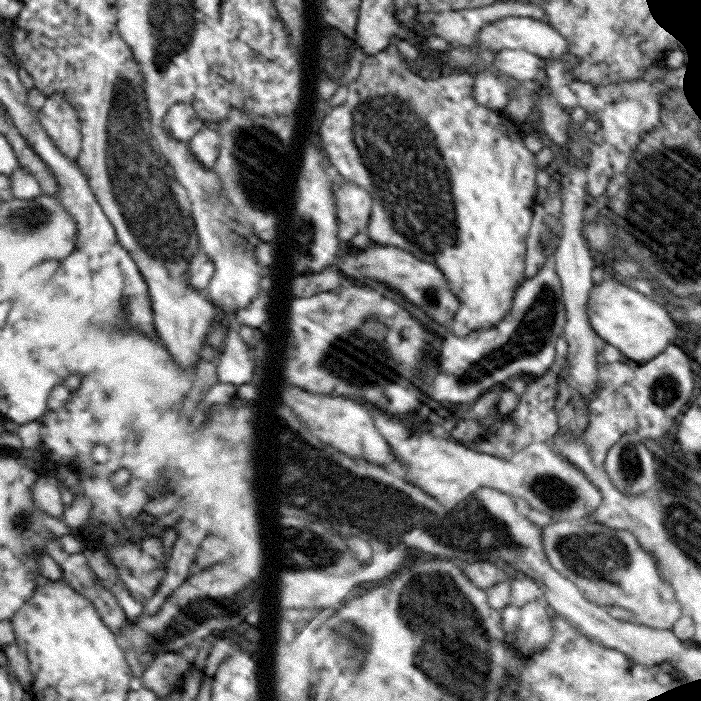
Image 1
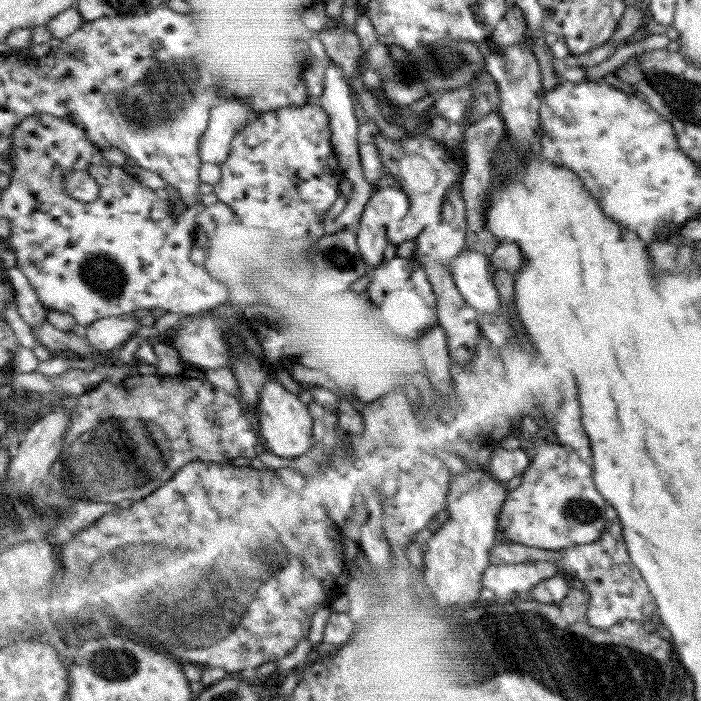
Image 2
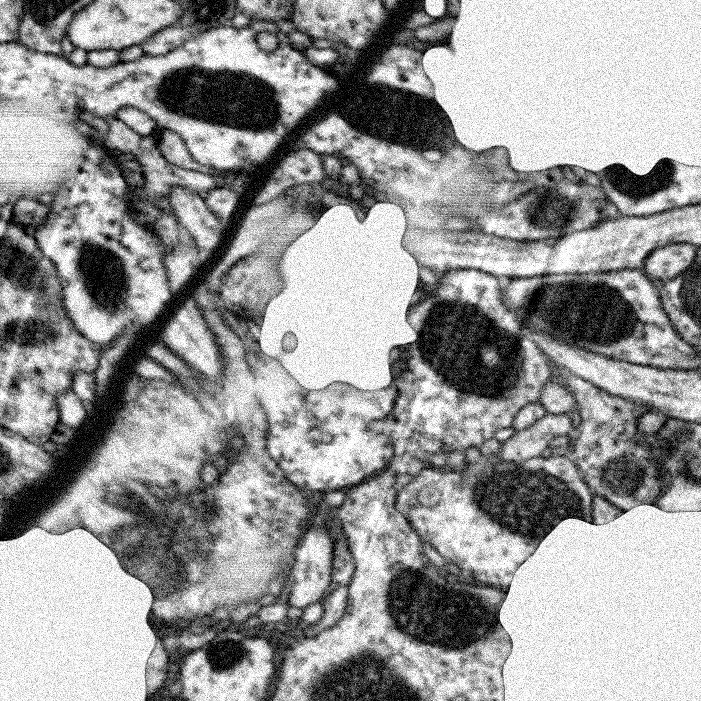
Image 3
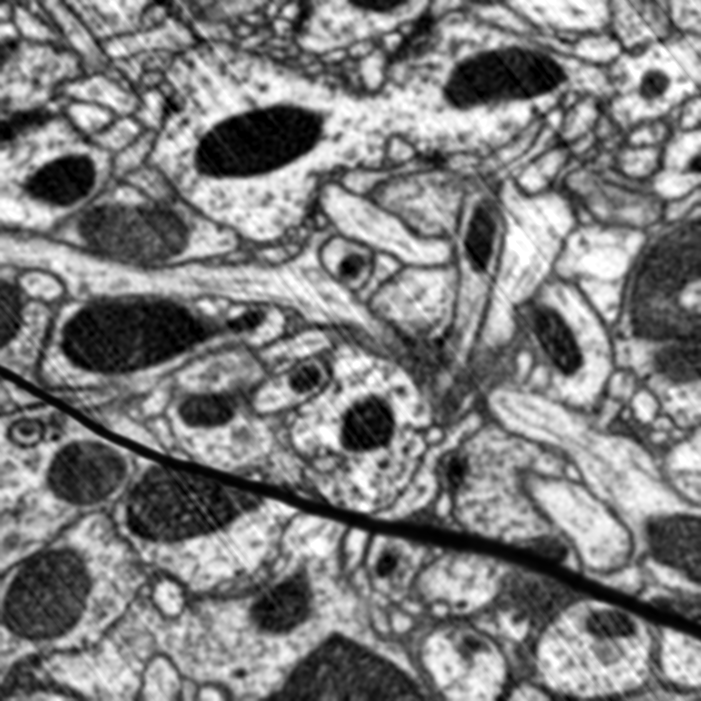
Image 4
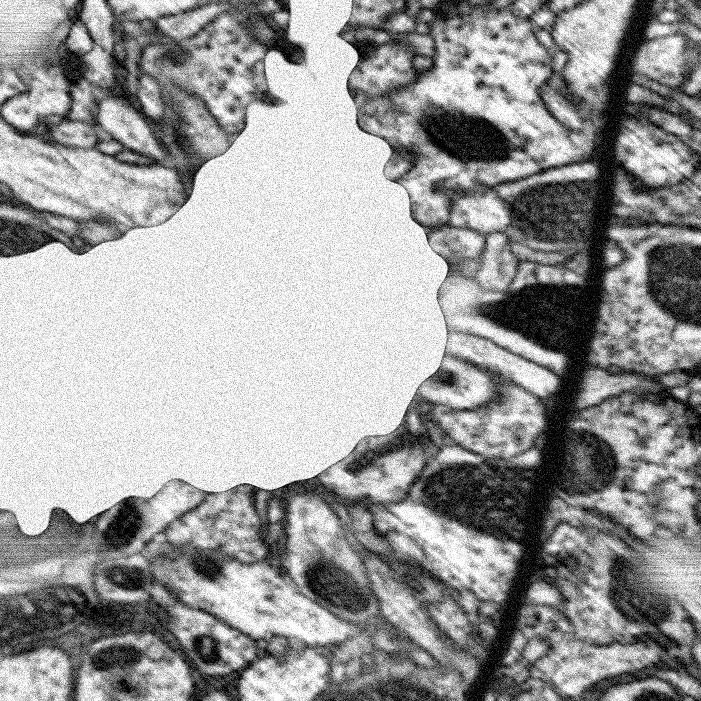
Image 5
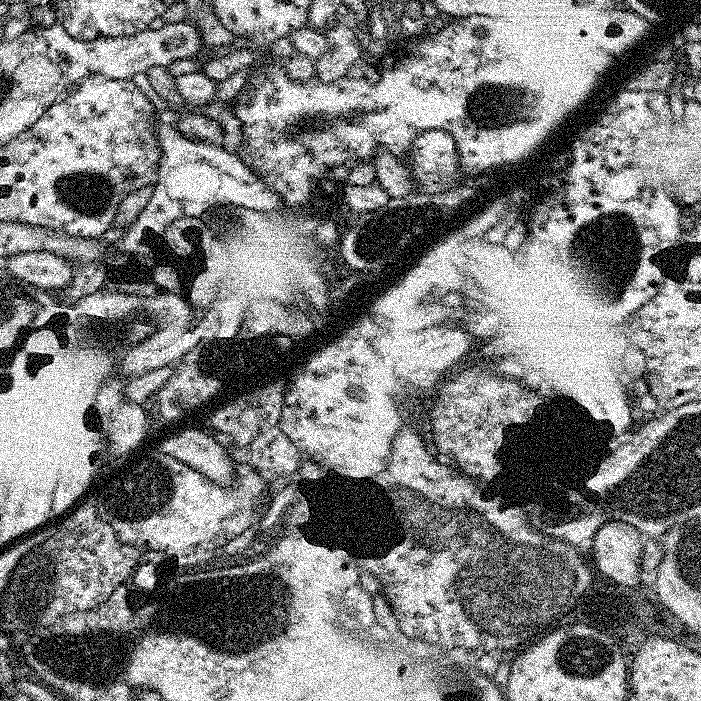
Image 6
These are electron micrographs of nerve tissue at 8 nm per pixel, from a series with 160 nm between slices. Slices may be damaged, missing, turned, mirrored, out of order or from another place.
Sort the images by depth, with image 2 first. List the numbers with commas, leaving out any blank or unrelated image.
2, 6, 3, 4, 5, 1

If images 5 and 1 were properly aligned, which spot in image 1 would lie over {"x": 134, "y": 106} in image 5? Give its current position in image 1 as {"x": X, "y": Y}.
{"x": 224, "y": 653}

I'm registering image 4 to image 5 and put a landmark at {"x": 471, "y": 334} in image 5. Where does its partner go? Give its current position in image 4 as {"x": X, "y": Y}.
{"x": 233, "y": 354}

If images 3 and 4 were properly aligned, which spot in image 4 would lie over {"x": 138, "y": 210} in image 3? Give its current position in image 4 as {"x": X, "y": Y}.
{"x": 568, "y": 199}

